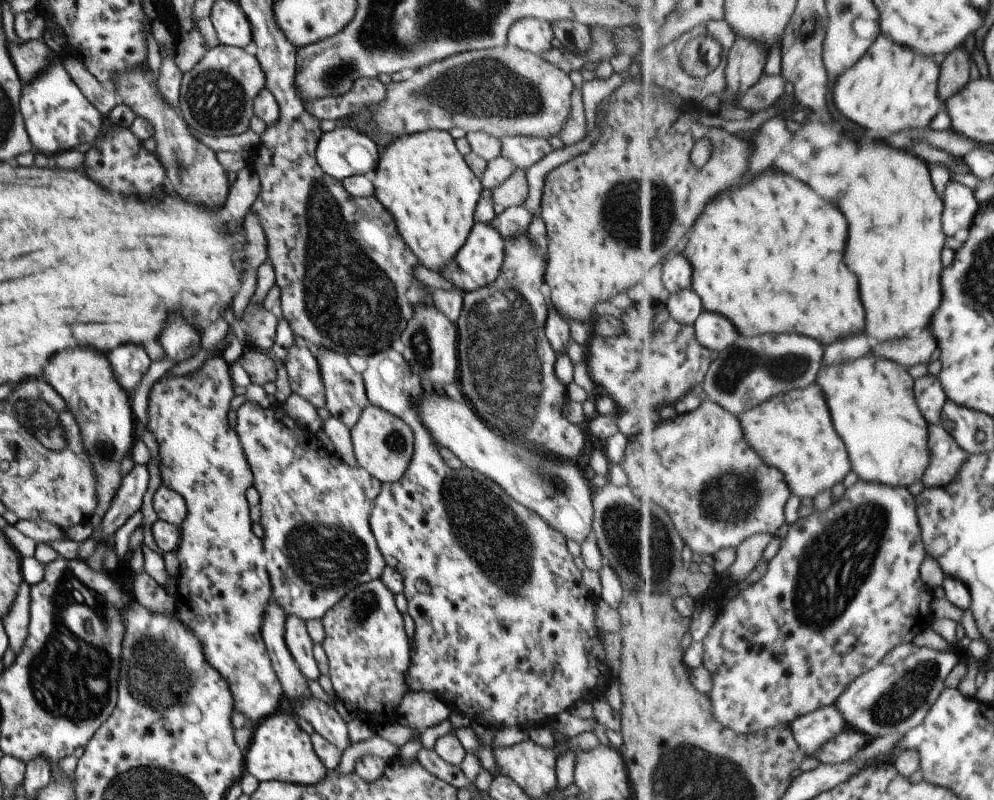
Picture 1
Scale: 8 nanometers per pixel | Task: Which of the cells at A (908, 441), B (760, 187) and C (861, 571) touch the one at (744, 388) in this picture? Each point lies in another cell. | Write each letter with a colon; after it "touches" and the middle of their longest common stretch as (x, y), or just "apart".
A: touches (819, 372)
B: touches (786, 333)
C: apart

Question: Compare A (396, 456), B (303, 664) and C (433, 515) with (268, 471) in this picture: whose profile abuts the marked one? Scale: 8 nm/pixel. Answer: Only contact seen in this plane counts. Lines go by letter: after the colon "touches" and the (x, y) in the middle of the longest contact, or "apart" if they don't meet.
A: touches (369, 473)
B: touches (296, 615)
C: touches (369, 527)

